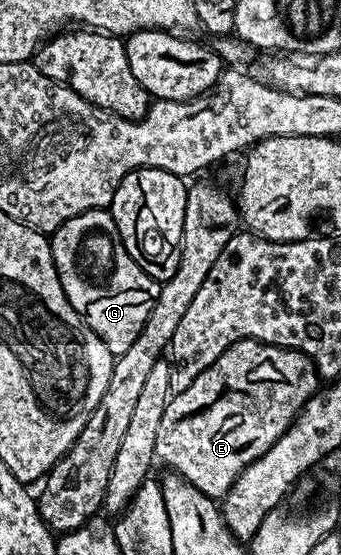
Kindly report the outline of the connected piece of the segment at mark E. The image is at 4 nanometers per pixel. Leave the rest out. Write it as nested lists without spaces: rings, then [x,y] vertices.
[[[238,341],[233,343],[214,363],[205,367],[205,371],[201,371],[201,375],[197,375],[197,379],[193,379],[193,383],[189,383],[189,387],[185,387],[185,391],[174,394],[171,400],[167,402],[165,415],[161,419],[161,431],[157,431],[155,456],[160,462],[164,461],[167,464],[166,468],[170,472],[180,473],[189,483],[193,483],[193,487],[197,487],[197,491],[205,491],[205,495],[222,499],[229,491],[229,487],[233,487],[237,475],[241,475],[241,471],[245,471],[251,463],[261,455],[265,455],[265,451],[269,451],[269,447],[273,447],[273,443],[277,443],[277,439],[281,439],[281,435],[285,435],[288,427],[295,422],[295,416],[302,411],[303,404],[316,393],[320,385],[321,378],[319,372],[315,370],[314,363],[301,351],[286,349],[280,345],[270,345],[264,341]]]

